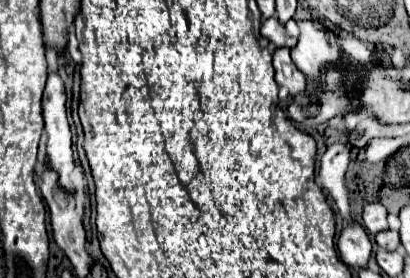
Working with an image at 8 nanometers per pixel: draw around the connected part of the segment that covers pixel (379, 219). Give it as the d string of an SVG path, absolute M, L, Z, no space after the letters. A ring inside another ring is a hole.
M369 203L363 209L363 225L371 235L389 229L387 225L387 209L381 203Z

